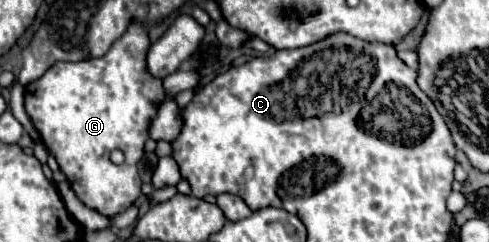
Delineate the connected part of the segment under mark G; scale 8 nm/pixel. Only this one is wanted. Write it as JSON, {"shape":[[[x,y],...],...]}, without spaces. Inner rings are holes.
{"shape":[[[132,20],[124,36],[104,56],[80,62],[56,62],[24,88],[26,112],[40,132],[44,146],[60,164],[76,196],[104,216],[124,212],[142,192],[136,164],[144,156],[150,122],[156,118],[158,106],[166,100],[162,80],[150,74],[146,66],[148,48],[146,26]],[[116,148],[124,152],[122,164],[110,160],[110,152]]]}

